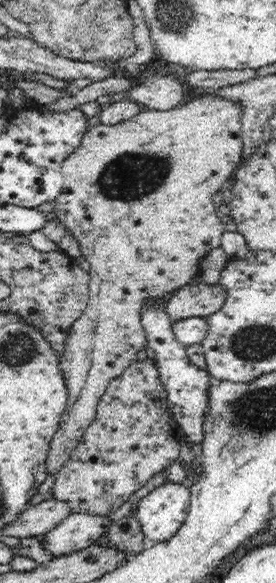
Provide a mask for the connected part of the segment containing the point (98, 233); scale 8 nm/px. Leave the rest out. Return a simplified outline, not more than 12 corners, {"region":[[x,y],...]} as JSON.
{"region":[[243,102],[93,124],[54,219],[89,263],[47,470],[199,284]]}

